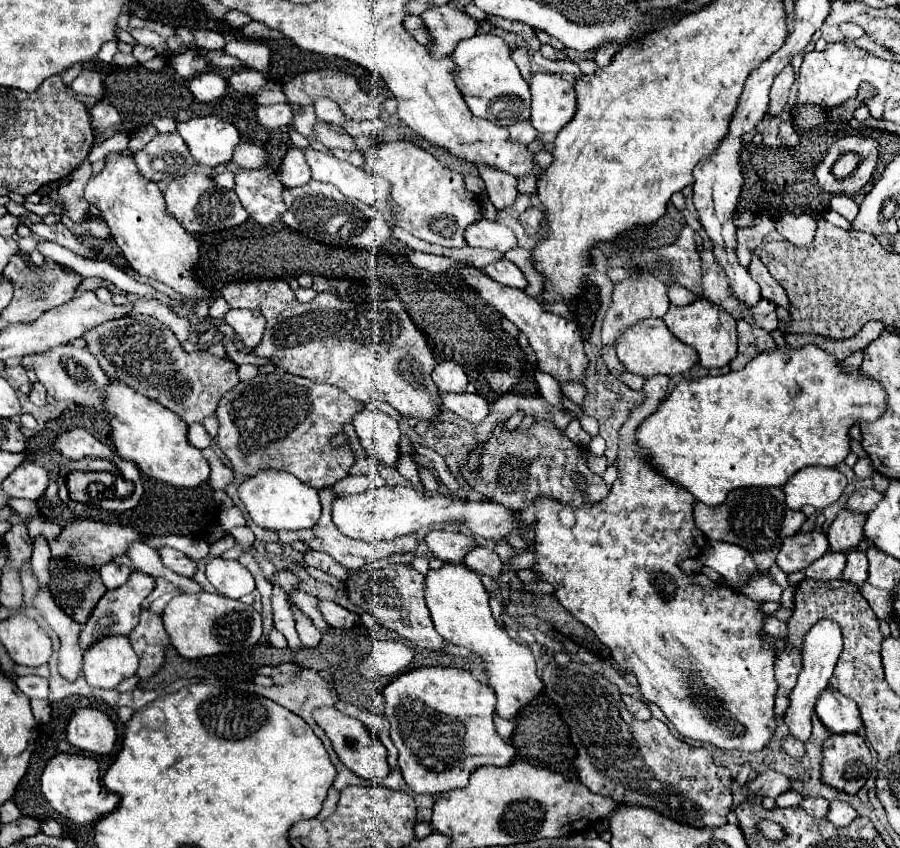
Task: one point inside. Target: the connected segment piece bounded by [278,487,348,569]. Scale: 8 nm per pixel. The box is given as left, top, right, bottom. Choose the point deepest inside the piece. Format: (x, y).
(325, 537)

